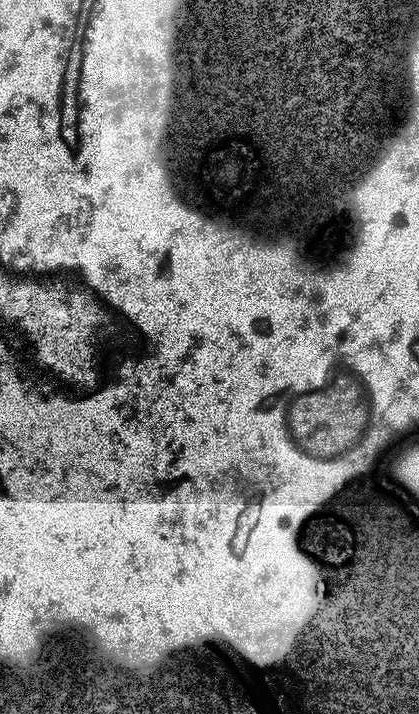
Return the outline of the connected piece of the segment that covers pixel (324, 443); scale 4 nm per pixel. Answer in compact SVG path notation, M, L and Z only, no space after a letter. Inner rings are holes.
M332 360L332 368L328 368L328 376L316 384L316 388L304 388L304 392L284 392L288 400L284 400L284 436L288 436L288 444L300 452L300 456L308 456L308 460L344 460L344 456L352 456L364 440L368 440L368 432L372 432L372 420L376 420L376 404L372 404L372 388L368 388L368 380L348 364L348 360Z

